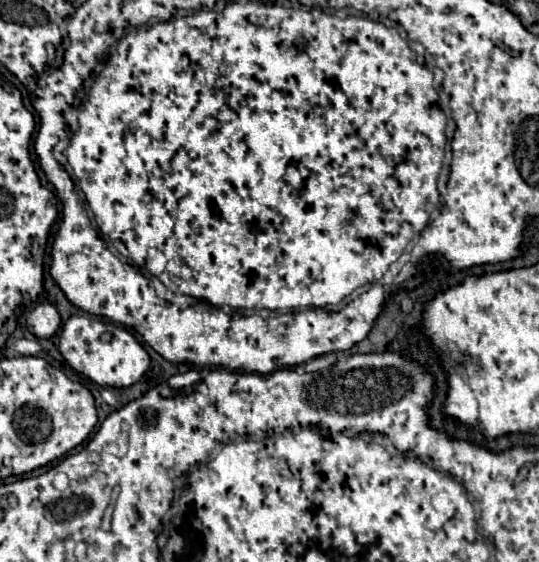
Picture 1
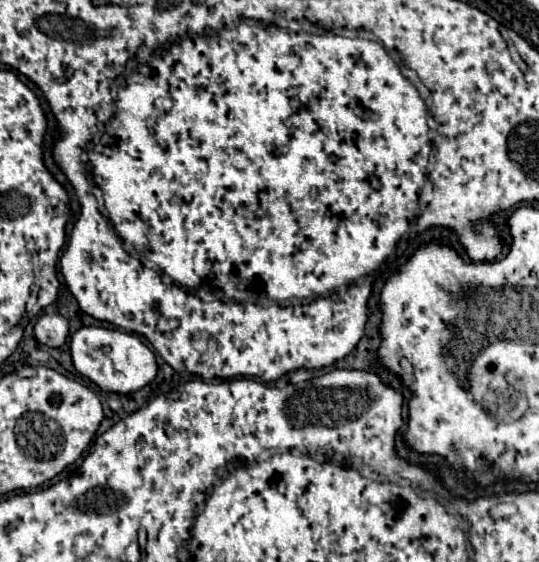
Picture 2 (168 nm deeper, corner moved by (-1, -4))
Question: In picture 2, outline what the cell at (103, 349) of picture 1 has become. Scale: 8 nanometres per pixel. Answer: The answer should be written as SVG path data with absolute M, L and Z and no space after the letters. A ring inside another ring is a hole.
M85 326L71 336L71 358L79 374L91 378L101 390L131 394L147 386L157 376L155 354L135 336L123 330Z

